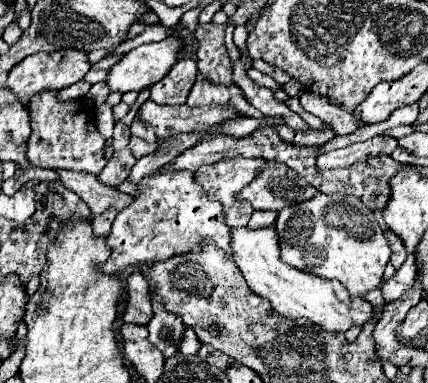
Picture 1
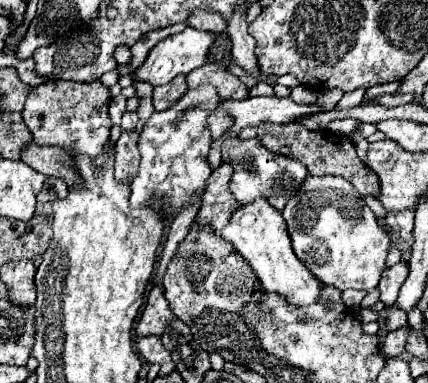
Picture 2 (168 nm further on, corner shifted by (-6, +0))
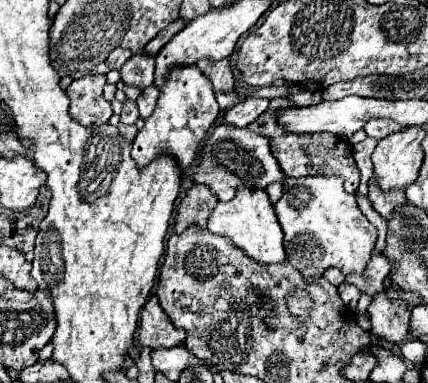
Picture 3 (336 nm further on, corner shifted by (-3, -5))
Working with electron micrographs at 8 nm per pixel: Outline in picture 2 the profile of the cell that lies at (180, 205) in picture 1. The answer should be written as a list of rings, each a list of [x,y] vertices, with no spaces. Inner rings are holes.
[[[202,84],[198,88],[188,88],[186,94],[172,104],[172,108],[164,112],[154,112],[150,120],[144,124],[138,140],[140,150],[140,170],[132,180],[132,196],[130,206],[140,206],[148,198],[158,196],[158,208],[166,214],[168,220],[186,204],[192,202],[194,196],[202,194],[206,188],[206,180],[210,176],[210,166],[206,162],[212,138],[206,128],[206,118],[212,108],[220,104],[216,88],[210,84]],[[190,110],[188,114],[184,114]]]

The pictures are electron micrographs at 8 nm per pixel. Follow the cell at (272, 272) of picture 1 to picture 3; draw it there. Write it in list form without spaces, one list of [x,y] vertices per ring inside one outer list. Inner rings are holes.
[[[239,189],[237,197],[227,203],[219,203],[213,209],[213,215],[209,217],[207,229],[215,235],[223,235],[231,239],[239,249],[249,253],[251,259],[255,259],[261,265],[277,265],[285,263],[285,247],[283,247],[283,229],[277,221],[275,209],[267,197],[265,191],[253,191],[253,189]]]

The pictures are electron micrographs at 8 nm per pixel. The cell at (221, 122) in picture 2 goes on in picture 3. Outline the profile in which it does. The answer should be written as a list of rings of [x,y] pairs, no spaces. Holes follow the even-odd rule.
[[[245,99],[243,103],[235,105],[233,109],[229,109],[223,115],[223,123],[235,125],[235,127],[247,127],[249,123],[253,123],[261,113],[265,113],[269,101],[267,99]]]

